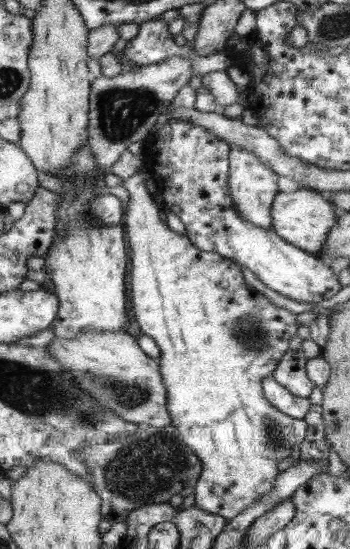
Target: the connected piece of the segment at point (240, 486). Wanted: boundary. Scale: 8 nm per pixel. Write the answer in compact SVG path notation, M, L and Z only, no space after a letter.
M139 169L132 177L125 179L122 185L128 190L129 201L124 219L122 219L122 226L126 233L126 245L128 245L128 255L130 255L130 287L128 287L128 299L132 303L132 315L140 327L140 331L156 342L160 349L160 356L157 360L159 371L162 376L162 381L168 393L167 409L171 417L171 424L177 429L181 435L182 441L188 445L190 449L200 458L202 462L202 471L194 485L194 503L195 507L206 510L214 515L221 515L227 520L236 517L240 512L246 510L250 505L253 505L262 494L266 494L268 490L274 488L274 480L278 474L278 465L280 459L292 456L292 446L300 445L304 440L306 432L308 431L308 424L302 418L294 419L282 411L278 411L266 397L262 391L262 378L272 376L277 364L285 355L289 348L289 342L294 335L297 335L300 323L296 321L297 314L292 311L276 308L270 301L266 300L264 295L254 291L245 283L244 276L240 270L240 265L234 261L213 252L204 252L197 249L190 239L185 234L179 235L171 231L166 223L160 219L162 213L161 207L158 207L153 196L148 192L146 181L150 178L150 172Z

